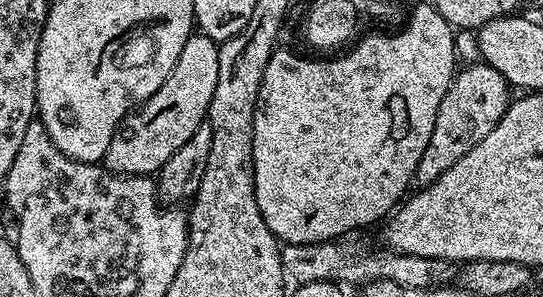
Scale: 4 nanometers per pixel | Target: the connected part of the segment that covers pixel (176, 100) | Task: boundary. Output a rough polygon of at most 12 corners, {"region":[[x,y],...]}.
{"region":[[193,33],[102,166],[154,176],[204,126],[219,43]]}

